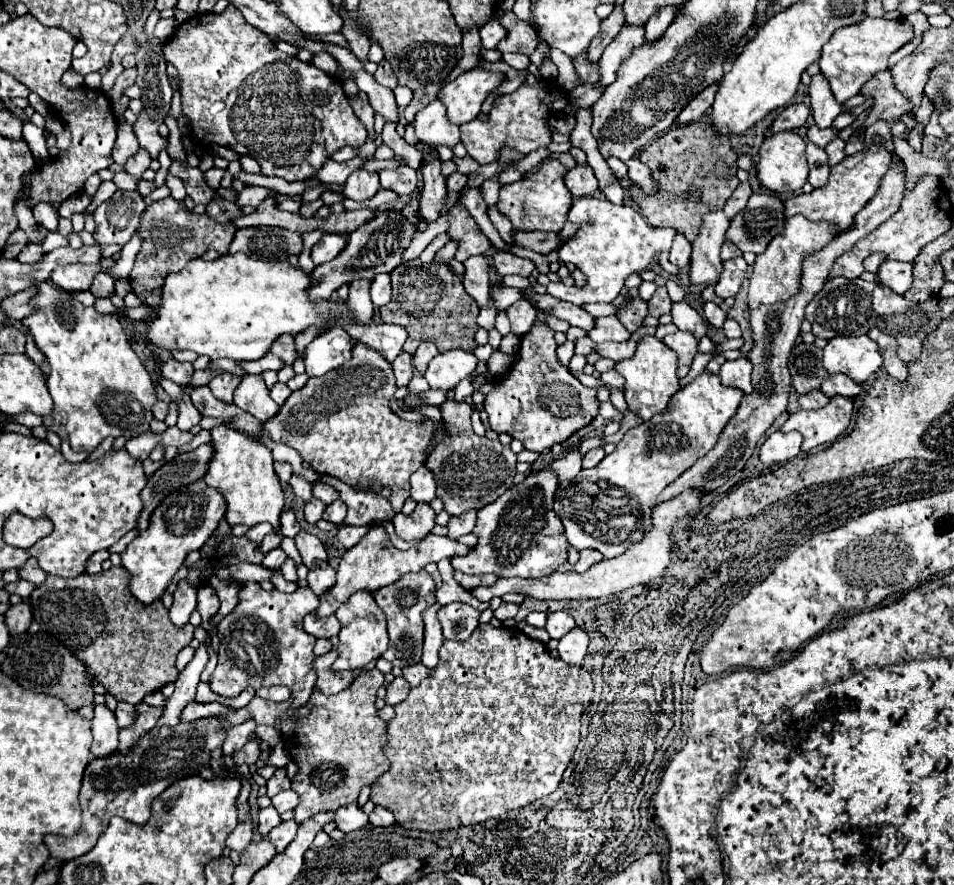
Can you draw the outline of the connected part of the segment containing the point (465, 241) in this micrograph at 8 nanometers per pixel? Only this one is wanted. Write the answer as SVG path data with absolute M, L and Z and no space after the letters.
M463 205L455 207L449 215L449 235L459 241L459 249L455 253L457 261L465 261L471 255L481 255L491 247L491 241L477 231L477 223Z

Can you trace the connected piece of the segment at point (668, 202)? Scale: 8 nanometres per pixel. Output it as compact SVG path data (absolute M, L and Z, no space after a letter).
M695 121L663 133L639 153L639 161L649 165L651 175L661 183L661 191L657 195L643 195L633 185L629 191L651 225L673 227L689 241L695 241L703 215L709 211L719 211L739 185L739 179L735 177L735 159L737 155L733 153L729 139L717 139L709 123Z

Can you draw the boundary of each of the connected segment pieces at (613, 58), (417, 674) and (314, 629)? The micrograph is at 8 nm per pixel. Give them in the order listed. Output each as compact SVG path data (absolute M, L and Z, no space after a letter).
M623 27L619 35L613 39L611 45L603 51L599 59L599 81L595 83L597 87L607 87L615 79L615 71L619 65L645 41L645 31L641 27Z
M423 663L413 665L413 667L405 667L405 669L403 669L403 673L405 673L405 679L407 679L413 687L417 687L423 679L427 679L427 677L431 675L431 671L429 671Z
M309 613L309 615L305 617L303 627L305 627L305 631L311 633L313 637L323 637L323 639L329 639L329 637L337 635L337 631L341 629L335 615L329 615L329 617L325 617L325 619L317 619L315 613Z

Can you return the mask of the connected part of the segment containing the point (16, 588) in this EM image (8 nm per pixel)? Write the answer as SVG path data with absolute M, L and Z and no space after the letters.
M15 581L15 583L9 583L9 585L5 585L5 589L9 591L9 593L17 593L17 595L21 595L23 599L27 599L29 595L31 595L31 591L35 589L35 585L33 583L27 583L27 581Z

